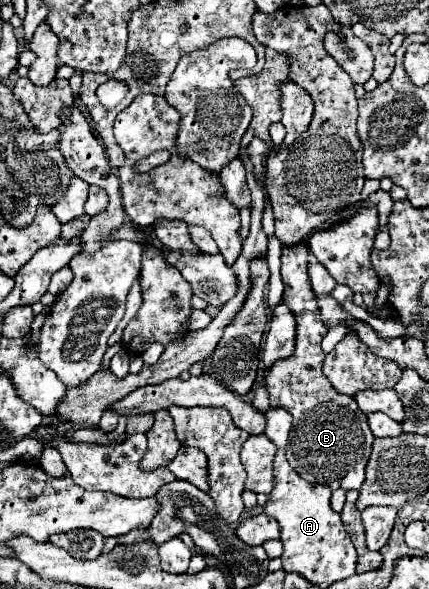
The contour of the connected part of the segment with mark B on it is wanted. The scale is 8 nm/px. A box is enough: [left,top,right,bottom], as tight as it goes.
[265,245,373,489]

